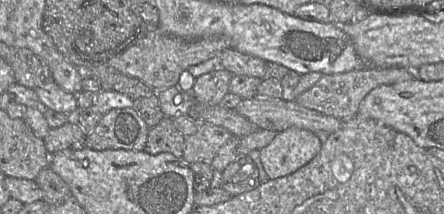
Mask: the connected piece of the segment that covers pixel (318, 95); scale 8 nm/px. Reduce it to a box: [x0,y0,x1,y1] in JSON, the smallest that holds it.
[294,67,416,121]

